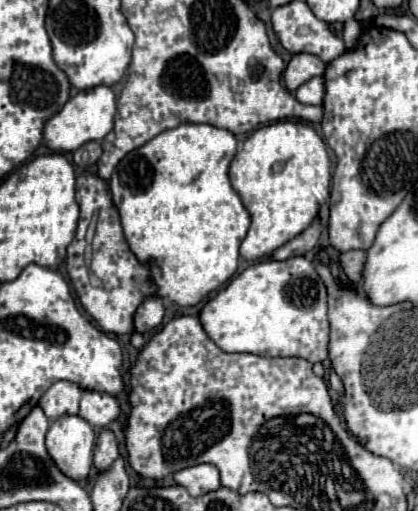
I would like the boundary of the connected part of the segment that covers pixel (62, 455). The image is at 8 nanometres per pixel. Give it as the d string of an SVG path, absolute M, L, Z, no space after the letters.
M64 414L46 432L46 448L54 464L72 480L84 480L92 468L94 428L80 416Z

